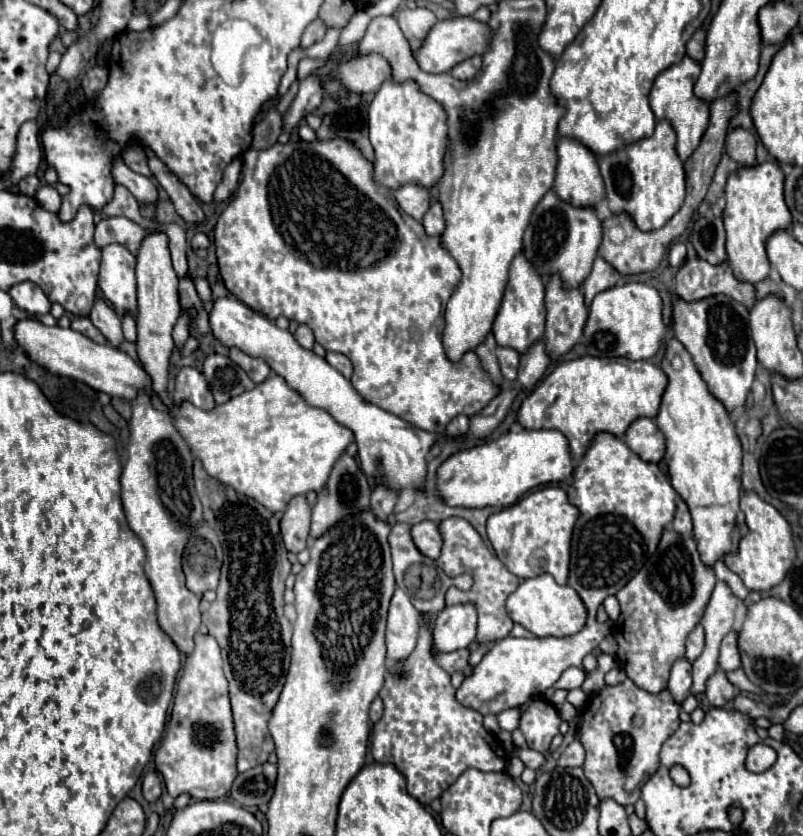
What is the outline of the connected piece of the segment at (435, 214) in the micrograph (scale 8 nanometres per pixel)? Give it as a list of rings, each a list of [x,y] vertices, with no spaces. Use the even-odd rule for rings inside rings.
[[[440,203],[430,205],[430,209],[426,211],[426,215],[422,219],[422,225],[424,225],[424,231],[428,235],[432,235],[432,237],[442,235],[442,231],[444,231],[444,215],[440,211]]]

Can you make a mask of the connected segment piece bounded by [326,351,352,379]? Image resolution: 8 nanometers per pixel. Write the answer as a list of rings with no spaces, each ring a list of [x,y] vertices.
[[[328,351],[328,353],[326,353],[326,361],[328,361],[334,369],[338,369],[346,379],[350,379],[350,375],[352,375],[352,363],[350,363],[350,359],[348,359],[346,355]]]

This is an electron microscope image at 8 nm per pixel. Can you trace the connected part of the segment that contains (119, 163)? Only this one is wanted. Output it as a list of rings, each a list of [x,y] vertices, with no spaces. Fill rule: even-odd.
[[[120,157],[116,159],[116,163],[112,167],[112,175],[114,175],[116,183],[128,187],[128,191],[136,197],[136,201],[140,205],[154,205],[158,201],[158,189],[156,189],[156,185],[148,177],[142,177],[138,173],[130,171]]]

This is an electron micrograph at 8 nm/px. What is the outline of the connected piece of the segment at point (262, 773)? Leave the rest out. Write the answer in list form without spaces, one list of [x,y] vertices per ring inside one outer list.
[[[264,763],[260,767],[248,769],[246,773],[240,773],[230,789],[230,795],[242,807],[266,805],[272,799],[274,783],[276,767],[272,763]]]

